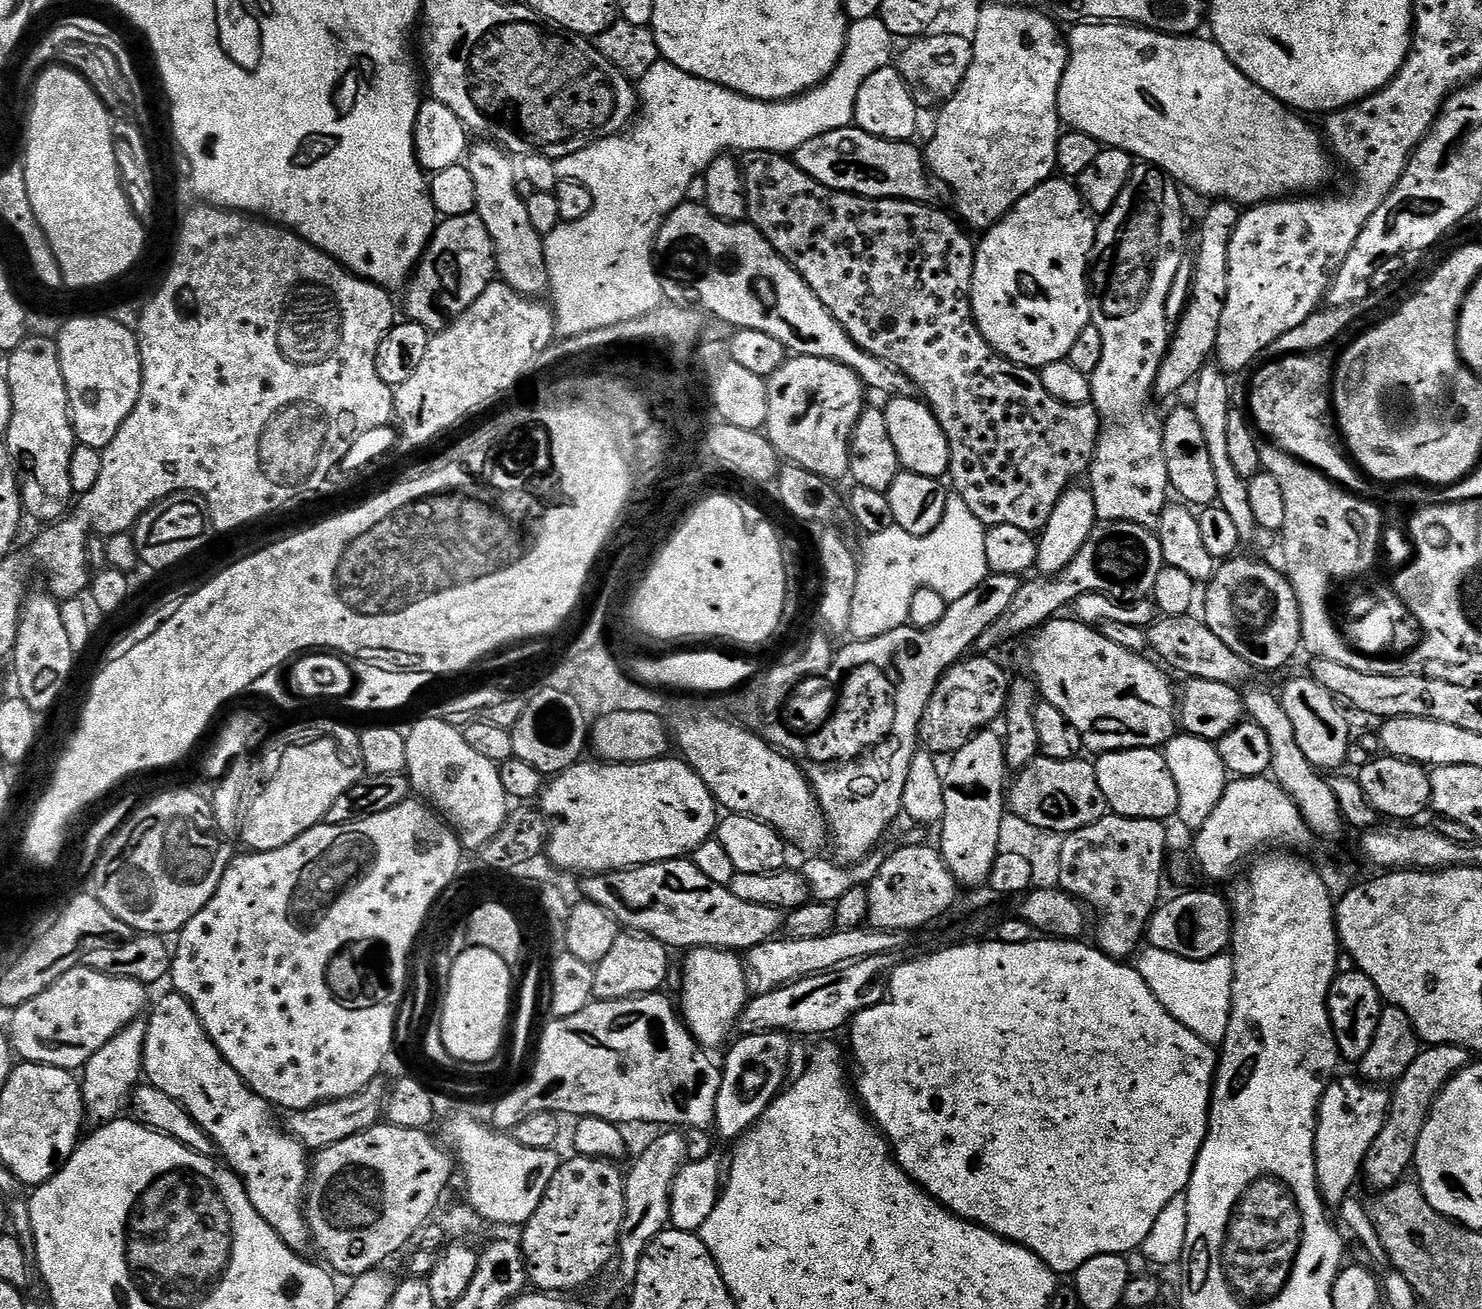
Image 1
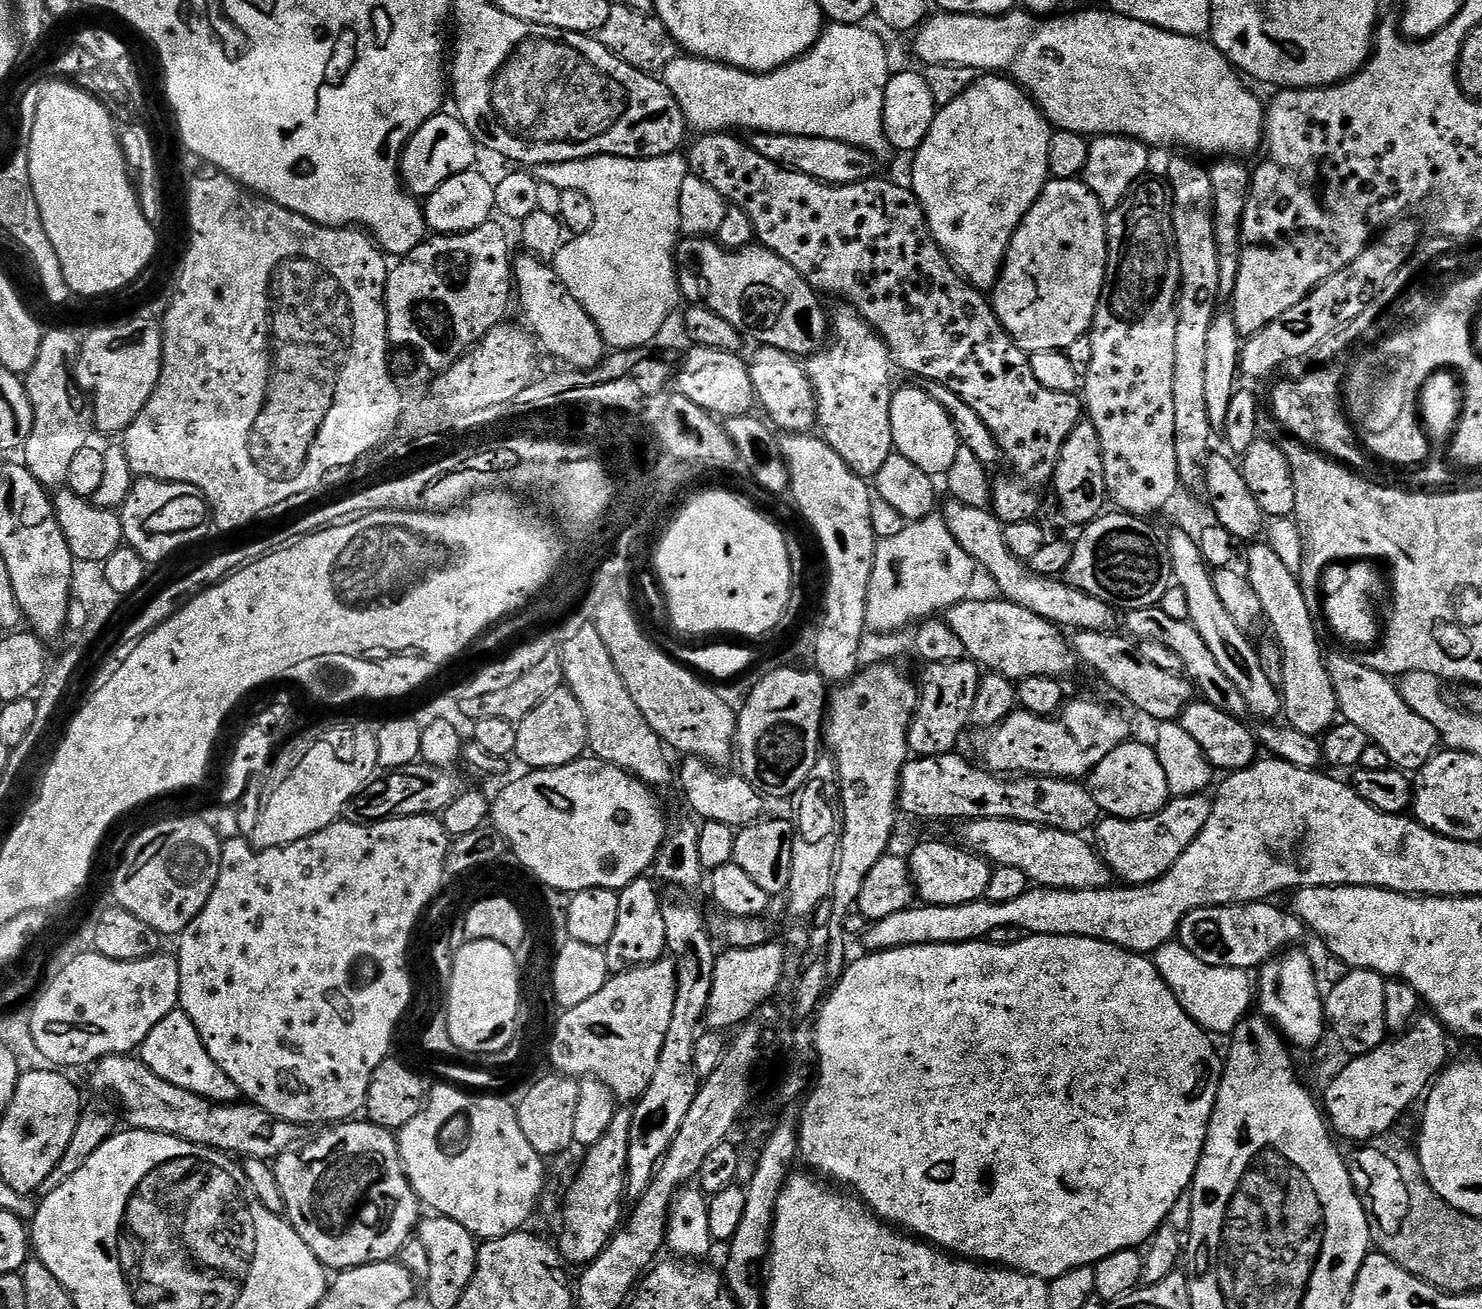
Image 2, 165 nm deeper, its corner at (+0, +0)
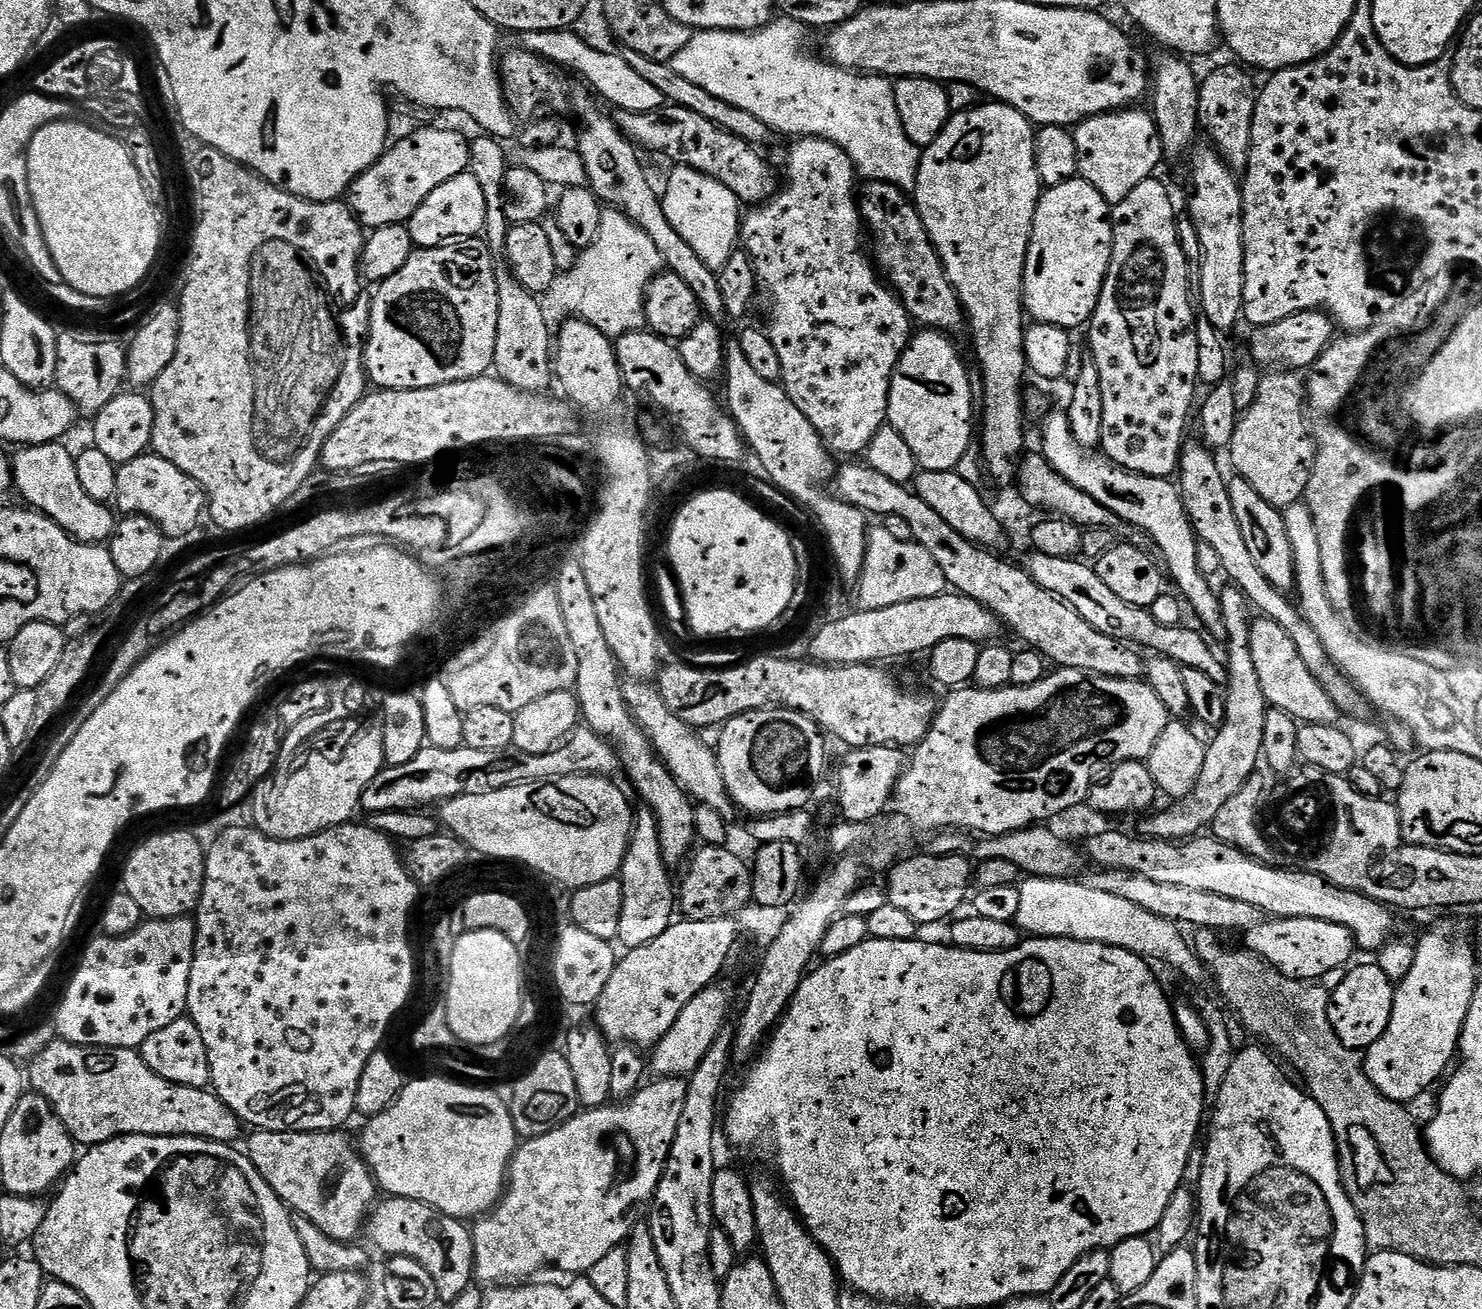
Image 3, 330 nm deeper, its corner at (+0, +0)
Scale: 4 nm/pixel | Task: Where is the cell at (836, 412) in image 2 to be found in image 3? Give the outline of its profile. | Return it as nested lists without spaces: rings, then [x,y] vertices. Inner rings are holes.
[[[805,136],[797,139],[792,148],[792,161],[788,164],[788,188],[781,187],[771,200],[765,204],[753,207],[752,212],[743,217],[739,235],[742,237],[743,251],[752,259],[756,271],[756,283],[761,293],[768,292],[768,320],[766,331],[770,342],[774,342],[774,350],[778,350],[780,363],[780,380],[788,397],[810,418],[810,426],[818,430],[825,444],[833,453],[841,452],[844,458],[856,458],[859,454],[867,453],[870,438],[878,434],[880,428],[885,427],[888,418],[888,395],[892,385],[892,375],[896,364],[903,354],[908,341],[914,335],[914,321],[904,308],[904,303],[891,287],[882,279],[879,271],[874,267],[873,261],[864,252],[860,252],[860,228],[862,232],[862,217],[858,203],[858,173],[852,164],[852,159],[834,142],[823,140],[817,136]]]

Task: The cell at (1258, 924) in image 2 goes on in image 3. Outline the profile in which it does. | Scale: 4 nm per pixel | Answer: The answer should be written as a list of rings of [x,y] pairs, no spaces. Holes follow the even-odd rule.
[[[1297,916],[1268,918],[1260,926],[1245,931],[1242,938],[1247,951],[1263,958],[1267,964],[1286,974],[1286,978],[1305,982],[1320,982],[1323,976],[1331,972],[1339,973],[1349,963],[1347,960],[1351,958],[1352,951],[1356,952],[1358,948],[1352,932],[1346,930],[1346,926],[1329,920]]]

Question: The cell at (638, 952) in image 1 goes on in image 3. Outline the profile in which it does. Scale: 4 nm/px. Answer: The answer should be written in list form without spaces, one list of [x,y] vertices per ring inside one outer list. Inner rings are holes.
[[[641,807],[635,813],[632,825],[632,839],[628,842],[628,849],[624,855],[624,861],[618,873],[618,879],[622,886],[622,922],[618,922],[618,940],[624,943],[625,949],[646,946],[646,942],[654,942],[658,934],[662,934],[674,922],[674,915],[678,908],[678,896],[674,891],[674,880],[670,877],[670,869],[664,865],[662,858],[662,846],[658,842],[658,830],[656,819],[649,808]]]

